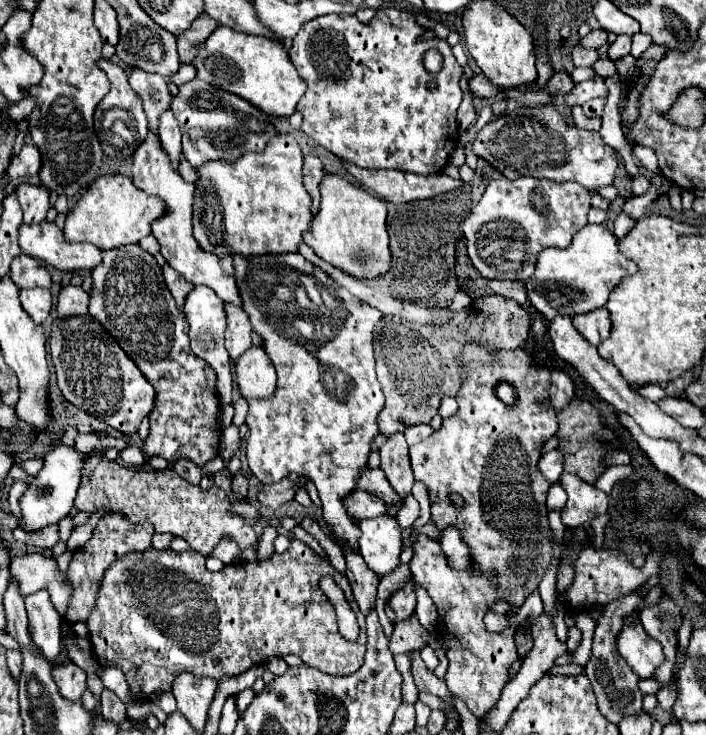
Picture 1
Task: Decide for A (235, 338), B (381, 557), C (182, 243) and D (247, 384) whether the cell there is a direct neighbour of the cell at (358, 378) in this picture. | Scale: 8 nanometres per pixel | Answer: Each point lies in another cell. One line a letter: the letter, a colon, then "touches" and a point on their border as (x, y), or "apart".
A: touches (248, 319)
B: touches (359, 535)
C: touches (236, 282)
D: touches (276, 376)

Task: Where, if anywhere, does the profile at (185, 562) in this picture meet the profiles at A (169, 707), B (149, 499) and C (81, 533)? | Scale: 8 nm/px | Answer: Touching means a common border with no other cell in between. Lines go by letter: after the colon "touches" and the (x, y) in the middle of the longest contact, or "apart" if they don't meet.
A: touches (162, 693)
B: touches (198, 551)
C: apart

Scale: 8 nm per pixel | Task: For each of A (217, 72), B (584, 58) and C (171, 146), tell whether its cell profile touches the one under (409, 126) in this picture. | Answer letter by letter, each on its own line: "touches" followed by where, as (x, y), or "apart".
A: touches (298, 75)
B: apart
C: apart

